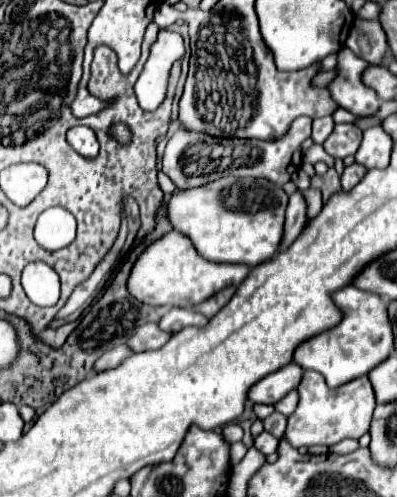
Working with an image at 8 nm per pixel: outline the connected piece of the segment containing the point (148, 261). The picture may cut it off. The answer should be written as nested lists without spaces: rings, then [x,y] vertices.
[[[170,231],[162,239],[146,247],[132,267],[132,279],[128,279],[128,291],[142,303],[148,305],[172,305],[172,307],[192,307],[200,301],[210,299],[214,293],[226,287],[240,285],[250,267],[238,263],[212,263],[200,257],[192,241],[180,231]]]

